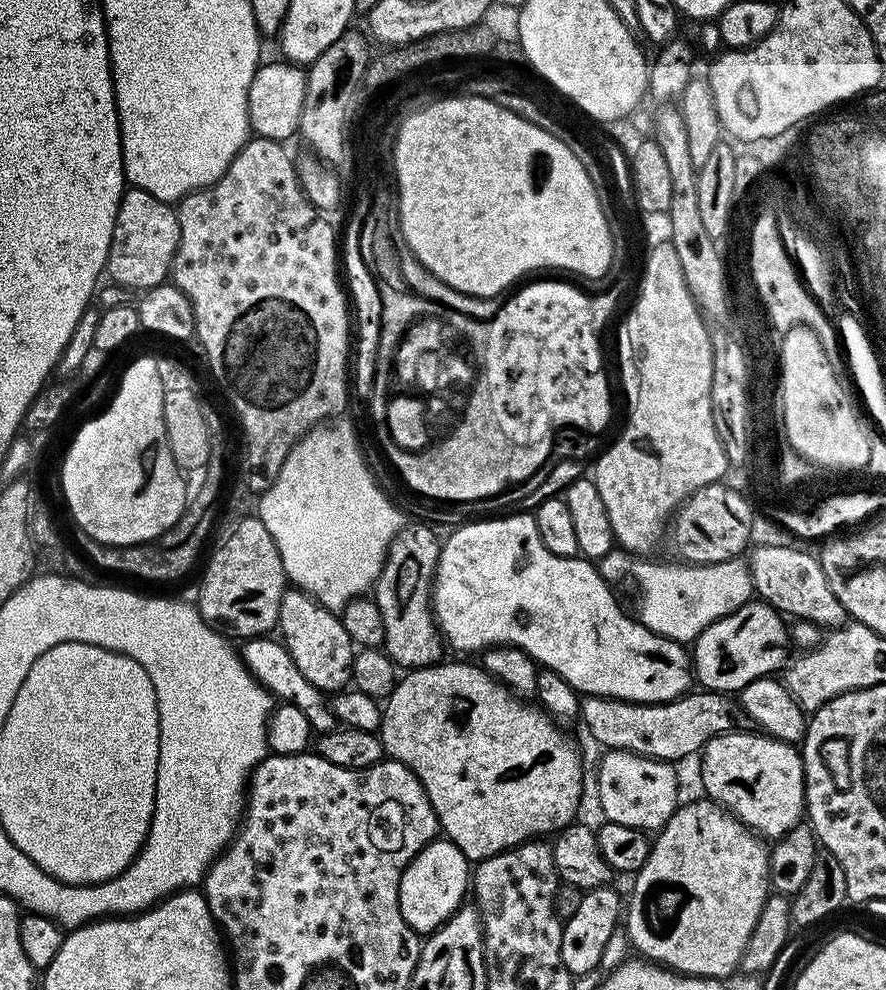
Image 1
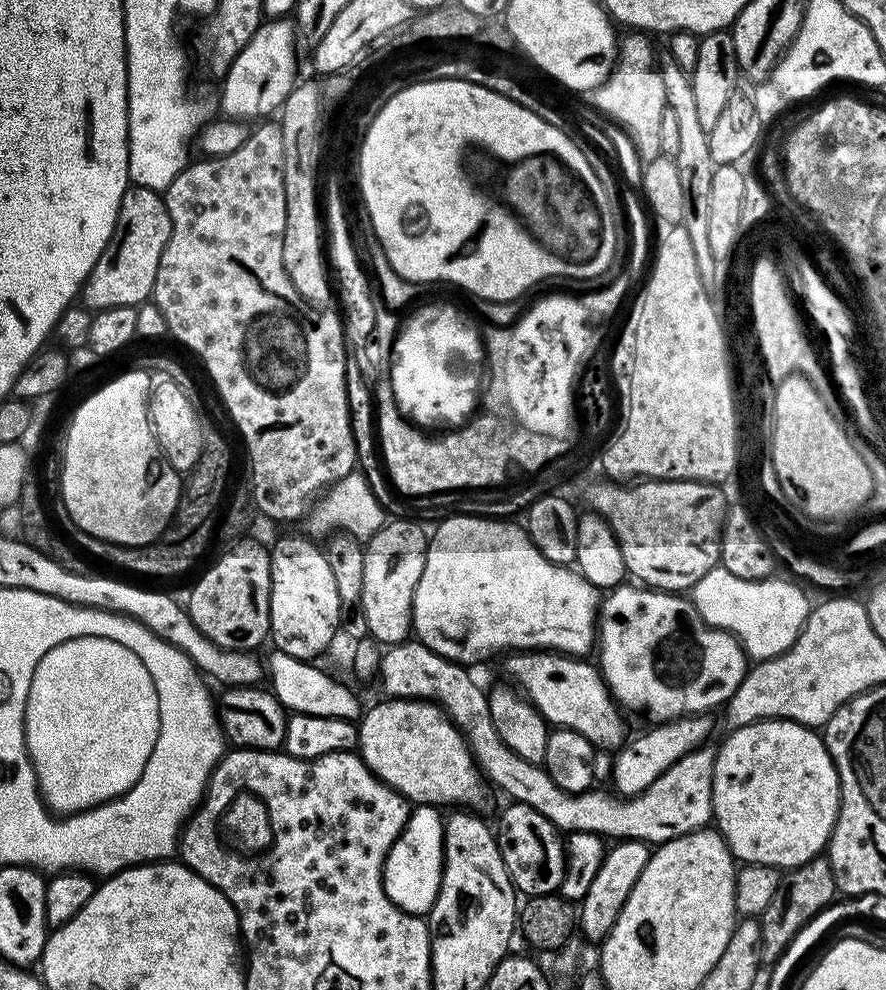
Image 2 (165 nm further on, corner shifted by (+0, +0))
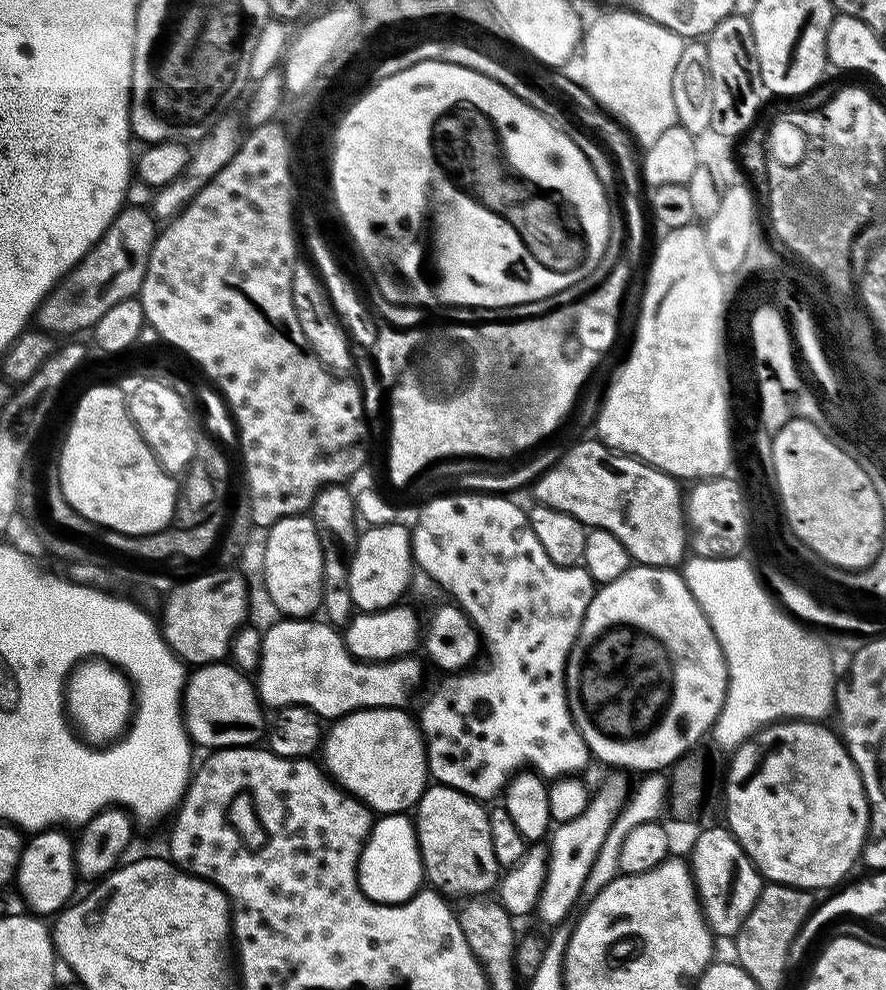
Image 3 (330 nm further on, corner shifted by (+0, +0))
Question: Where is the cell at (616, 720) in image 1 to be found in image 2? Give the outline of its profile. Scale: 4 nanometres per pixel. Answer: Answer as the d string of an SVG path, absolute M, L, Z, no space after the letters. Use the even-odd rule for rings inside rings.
M516 650L503 657L504 670L521 692L557 729L576 731L597 749L619 750L629 739L625 713L605 684L595 663L547 650ZM621 712L621 713L620 713Z

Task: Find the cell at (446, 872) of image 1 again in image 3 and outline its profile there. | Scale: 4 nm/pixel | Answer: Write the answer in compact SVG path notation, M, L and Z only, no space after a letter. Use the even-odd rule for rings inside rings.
M404 814L381 815L364 843L358 871L360 888L376 904L405 904L417 895L426 879L415 823Z

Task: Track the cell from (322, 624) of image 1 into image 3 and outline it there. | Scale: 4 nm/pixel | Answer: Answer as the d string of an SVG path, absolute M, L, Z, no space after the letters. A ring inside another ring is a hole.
M311 515L284 516L269 527L262 587L269 592L281 617L303 620L315 617L321 611L324 603L322 546Z

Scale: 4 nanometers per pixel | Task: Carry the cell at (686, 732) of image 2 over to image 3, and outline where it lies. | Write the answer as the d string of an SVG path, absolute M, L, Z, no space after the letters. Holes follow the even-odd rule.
M613 771L613 776L608 776L600 784L600 789L591 793L588 805L576 818L564 823L557 823L551 829L548 850L548 873L546 882L540 891L540 900L536 904L535 915L549 926L563 925L571 914L572 907L582 900L583 884L595 859L598 858L606 836L610 833L612 824L618 819L630 795L630 784L623 771Z

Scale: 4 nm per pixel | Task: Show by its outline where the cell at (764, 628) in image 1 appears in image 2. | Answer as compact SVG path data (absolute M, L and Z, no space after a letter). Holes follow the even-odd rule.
M621 586L603 597L598 613L598 667L613 697L625 709L649 712L653 721L667 722L689 714L704 714L707 708L727 705L750 667L749 657L730 632L694 621L691 599L680 594L649 590L644 586Z

